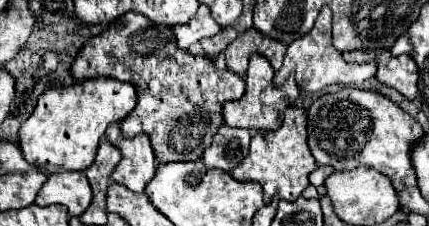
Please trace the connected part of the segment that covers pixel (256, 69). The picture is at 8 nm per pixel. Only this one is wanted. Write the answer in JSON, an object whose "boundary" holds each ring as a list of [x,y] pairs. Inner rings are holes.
{"boundary":[[[254,53],[250,67],[248,67],[246,93],[236,101],[224,103],[224,107],[222,107],[224,121],[232,127],[242,127],[242,129],[250,129],[250,131],[274,131],[274,129],[278,129],[282,125],[284,109],[296,101],[300,89],[296,85],[294,75],[290,75],[282,87],[274,87],[272,77],[274,77],[272,65],[268,65],[268,61],[264,57],[260,57],[260,53]]]}

